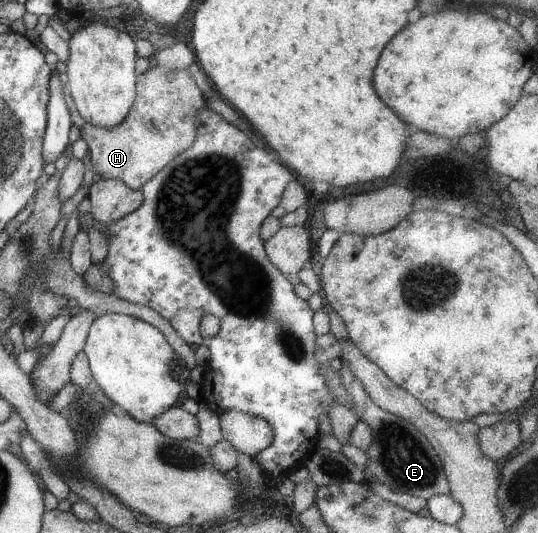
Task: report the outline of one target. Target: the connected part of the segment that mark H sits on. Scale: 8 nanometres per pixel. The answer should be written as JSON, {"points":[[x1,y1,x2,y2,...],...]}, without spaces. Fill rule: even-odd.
{"points":[[149,67,136,76,134,87,133,104,117,126,107,130,84,122,79,132,90,151,94,174,103,179,119,179,131,190,140,189,169,160,193,144,197,110,207,109,206,98,193,82,188,68]]}

